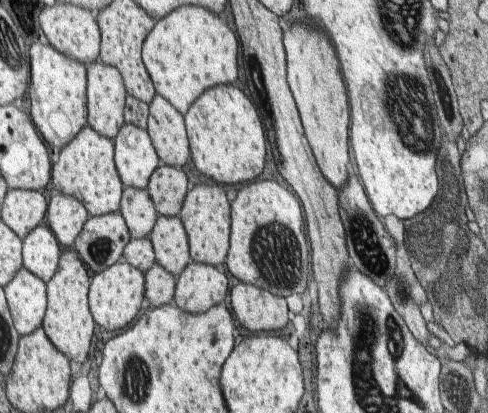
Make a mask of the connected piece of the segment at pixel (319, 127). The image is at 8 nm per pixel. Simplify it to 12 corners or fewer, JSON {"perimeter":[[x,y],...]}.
{"perimeter":[[284,30],[287,82],[324,178],[350,164],[349,96],[328,34]]}

